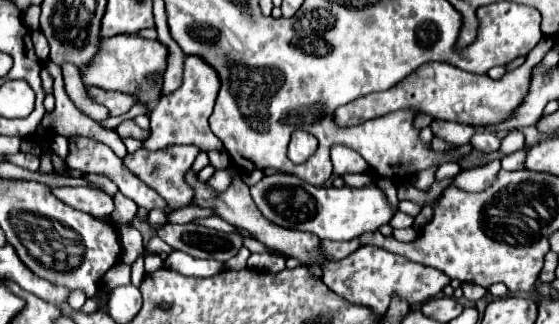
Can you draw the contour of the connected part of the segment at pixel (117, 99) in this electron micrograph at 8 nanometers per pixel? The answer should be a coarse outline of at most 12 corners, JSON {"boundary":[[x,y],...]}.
{"boundary":[[86,86],[110,116],[126,114],[138,102],[132,94]]}

